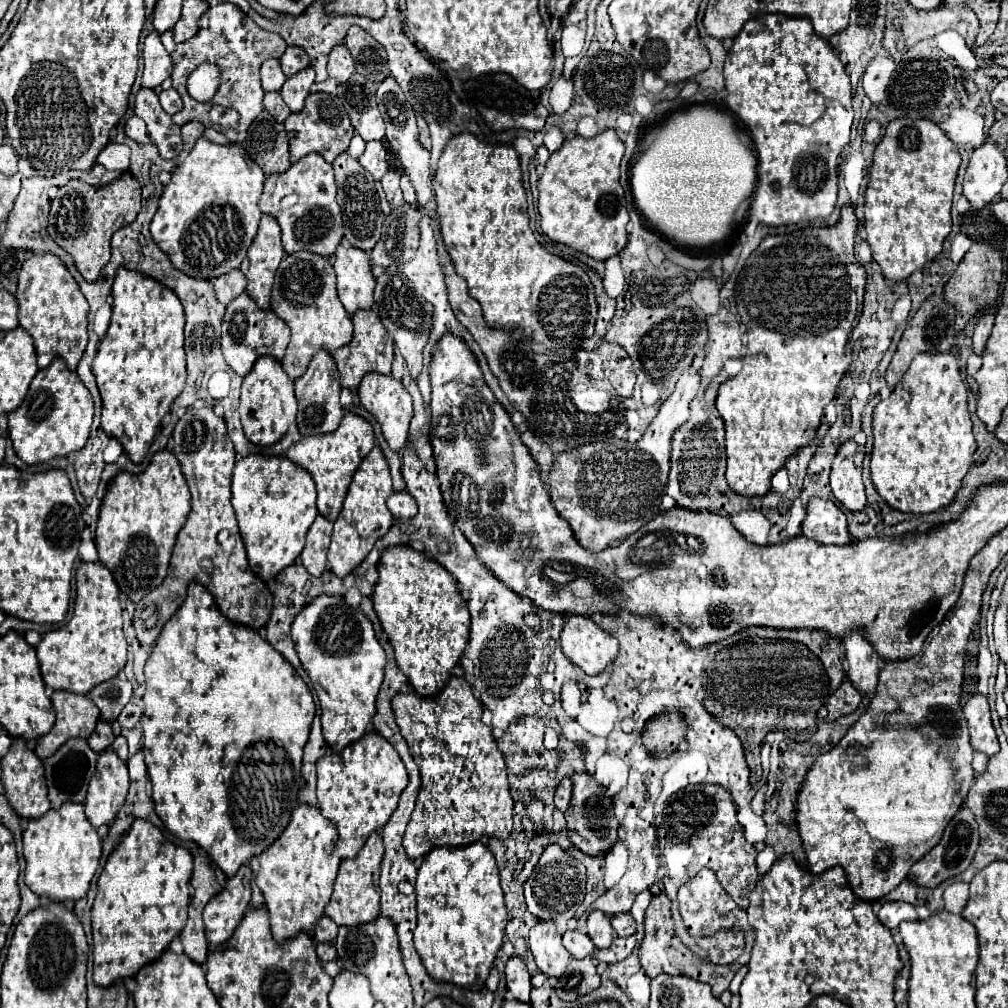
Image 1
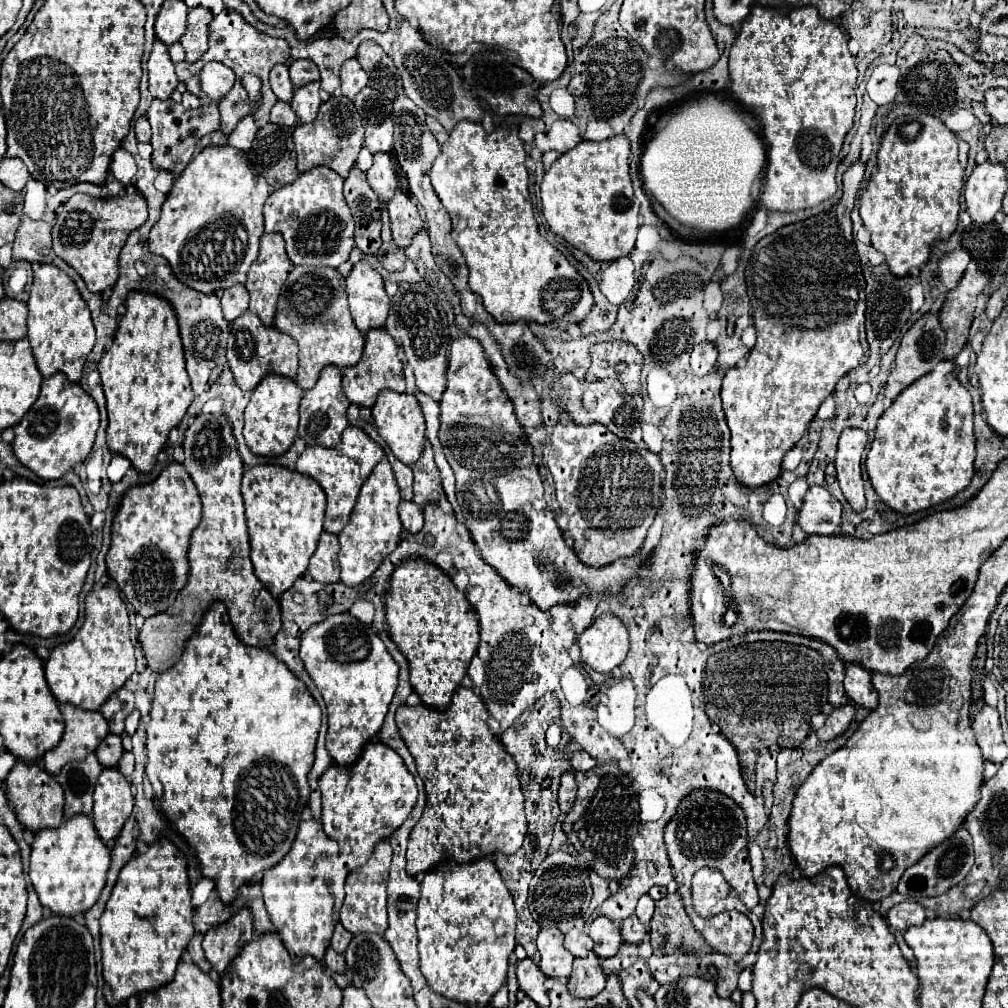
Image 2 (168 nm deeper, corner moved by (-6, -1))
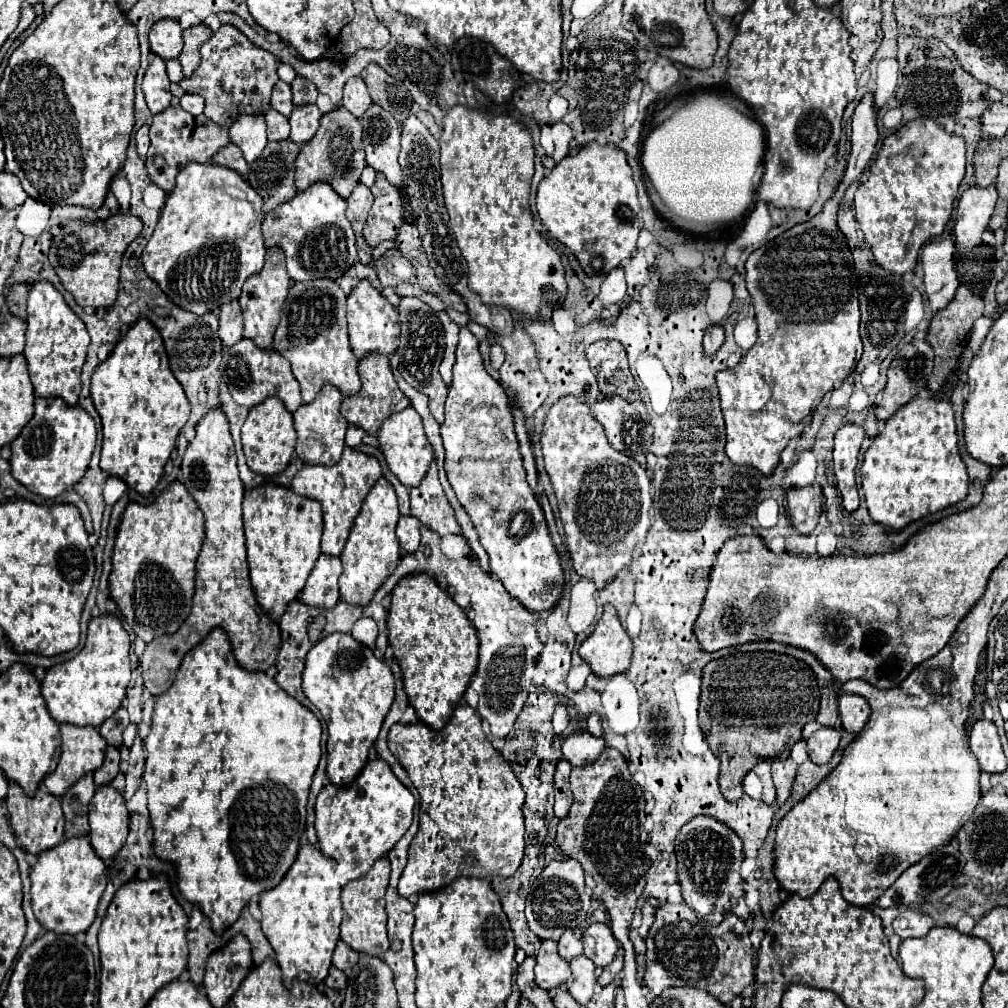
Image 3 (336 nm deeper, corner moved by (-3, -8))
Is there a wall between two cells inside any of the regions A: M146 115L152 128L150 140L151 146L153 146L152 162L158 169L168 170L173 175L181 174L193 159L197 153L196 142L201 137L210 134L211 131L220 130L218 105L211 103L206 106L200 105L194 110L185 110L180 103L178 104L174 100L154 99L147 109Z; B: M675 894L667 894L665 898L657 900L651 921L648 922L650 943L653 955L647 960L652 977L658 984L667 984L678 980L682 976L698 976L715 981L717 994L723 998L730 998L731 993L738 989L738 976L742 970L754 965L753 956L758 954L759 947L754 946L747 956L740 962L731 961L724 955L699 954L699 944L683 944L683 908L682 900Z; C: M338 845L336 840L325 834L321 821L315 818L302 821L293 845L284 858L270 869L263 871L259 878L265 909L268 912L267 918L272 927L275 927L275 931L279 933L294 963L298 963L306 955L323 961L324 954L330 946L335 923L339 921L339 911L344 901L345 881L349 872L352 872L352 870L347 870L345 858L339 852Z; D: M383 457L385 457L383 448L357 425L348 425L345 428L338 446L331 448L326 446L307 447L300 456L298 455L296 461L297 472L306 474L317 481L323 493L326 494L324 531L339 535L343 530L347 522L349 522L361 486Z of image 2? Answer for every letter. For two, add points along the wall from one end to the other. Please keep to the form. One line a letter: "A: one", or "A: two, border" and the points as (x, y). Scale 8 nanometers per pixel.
A: one
B: one
C: one
D: one

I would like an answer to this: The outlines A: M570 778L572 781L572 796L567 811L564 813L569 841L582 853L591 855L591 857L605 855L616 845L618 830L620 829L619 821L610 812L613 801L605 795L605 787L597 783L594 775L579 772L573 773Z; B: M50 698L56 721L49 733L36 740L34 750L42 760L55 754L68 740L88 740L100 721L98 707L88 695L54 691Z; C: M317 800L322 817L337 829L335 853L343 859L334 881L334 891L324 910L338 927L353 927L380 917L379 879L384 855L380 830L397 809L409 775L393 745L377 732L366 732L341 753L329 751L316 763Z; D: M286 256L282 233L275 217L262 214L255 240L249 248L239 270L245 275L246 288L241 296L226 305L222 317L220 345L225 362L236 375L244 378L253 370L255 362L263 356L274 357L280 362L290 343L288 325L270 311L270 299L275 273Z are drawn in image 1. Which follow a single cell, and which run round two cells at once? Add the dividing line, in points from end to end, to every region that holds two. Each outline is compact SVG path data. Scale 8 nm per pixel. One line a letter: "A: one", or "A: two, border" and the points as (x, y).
A: one
B: one
C: two, border (378, 831), (374, 831), (366, 839), (355, 856), (343, 860)
D: two, border (243, 292), (259, 308), (269, 310)

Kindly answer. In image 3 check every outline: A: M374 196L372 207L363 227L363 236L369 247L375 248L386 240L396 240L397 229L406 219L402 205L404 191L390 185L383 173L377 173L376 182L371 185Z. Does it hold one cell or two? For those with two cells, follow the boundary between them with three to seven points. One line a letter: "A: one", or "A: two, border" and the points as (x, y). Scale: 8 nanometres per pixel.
A: one

